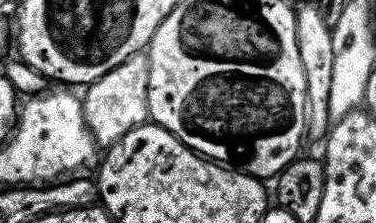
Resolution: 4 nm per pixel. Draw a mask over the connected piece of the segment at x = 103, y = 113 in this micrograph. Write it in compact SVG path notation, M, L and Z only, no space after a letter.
M139 52L85 87L86 95L82 98L80 113L86 123L89 137L95 143L98 141L102 148L113 146L132 128L143 125L147 121L150 113L146 103L149 71L149 57Z

